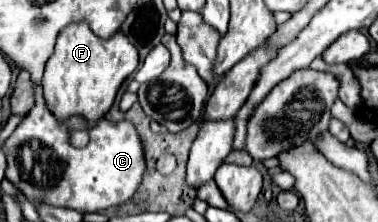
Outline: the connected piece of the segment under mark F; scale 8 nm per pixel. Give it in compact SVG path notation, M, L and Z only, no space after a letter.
M87 22L69 24L65 30L61 30L55 52L47 60L41 80L47 106L61 120L81 114L93 124L111 108L119 86L129 74L135 72L137 64L137 48L125 38L125 34L121 34L121 30L103 40L93 34Z

